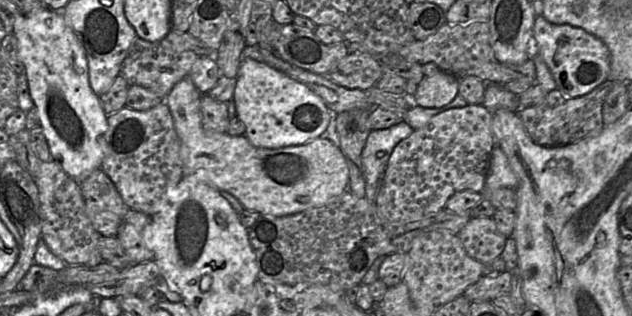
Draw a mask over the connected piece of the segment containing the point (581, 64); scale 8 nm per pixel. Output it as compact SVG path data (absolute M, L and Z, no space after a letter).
M537 16L533 38L537 54L545 62L555 80L556 90L564 96L576 98L586 95L608 79L609 49L600 39L585 30L568 24L552 24L543 16Z

